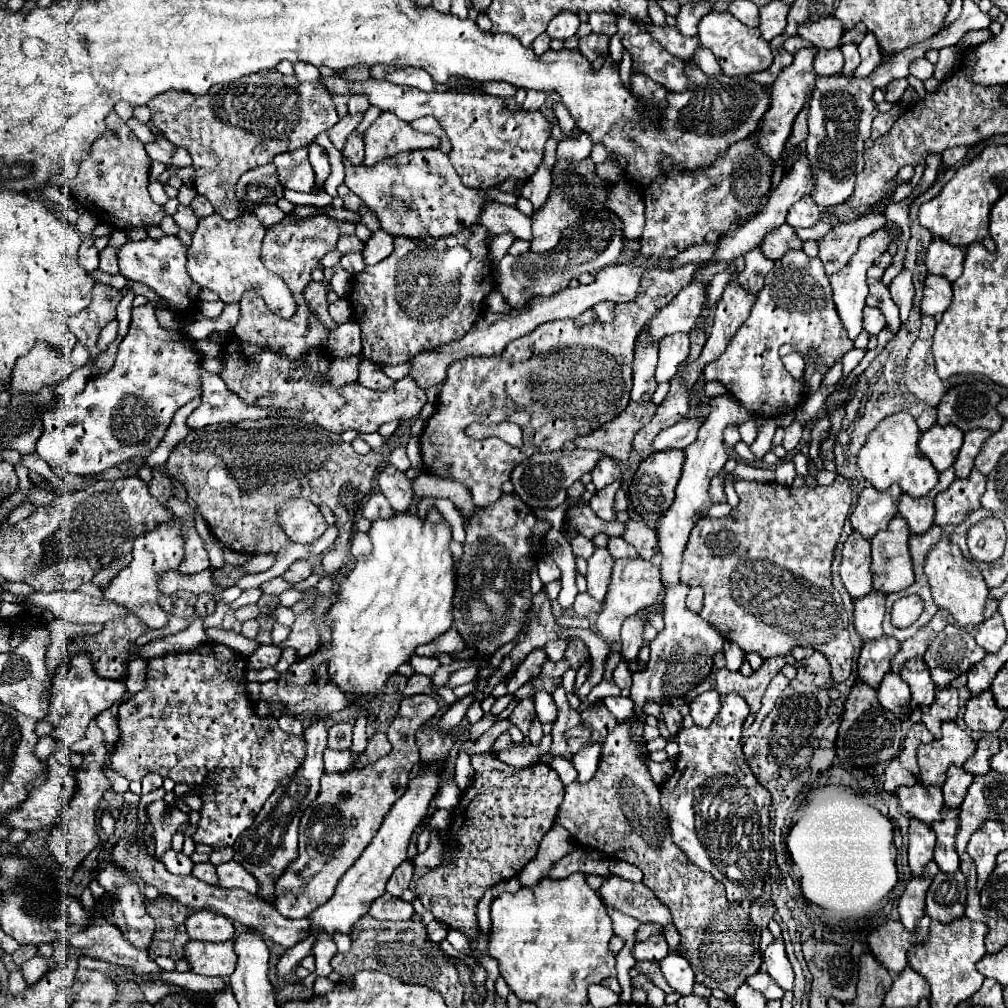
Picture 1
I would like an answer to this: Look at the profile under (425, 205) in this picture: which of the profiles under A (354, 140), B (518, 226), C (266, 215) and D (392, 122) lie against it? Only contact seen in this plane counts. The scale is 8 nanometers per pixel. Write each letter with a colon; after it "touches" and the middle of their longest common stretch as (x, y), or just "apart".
A: touches (354, 164)
B: touches (481, 211)
C: apart
D: touches (398, 154)

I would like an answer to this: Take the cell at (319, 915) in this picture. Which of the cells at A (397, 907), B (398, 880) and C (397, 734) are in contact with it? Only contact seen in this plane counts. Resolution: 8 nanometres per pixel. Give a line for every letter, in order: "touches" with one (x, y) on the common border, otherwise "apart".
A: touches (374, 900)
B: touches (391, 874)
C: touches (379, 827)

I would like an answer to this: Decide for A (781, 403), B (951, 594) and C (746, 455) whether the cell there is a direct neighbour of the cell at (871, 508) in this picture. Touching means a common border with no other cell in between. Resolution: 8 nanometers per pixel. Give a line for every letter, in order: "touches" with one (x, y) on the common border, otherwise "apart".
A: apart
B: apart
C: apart

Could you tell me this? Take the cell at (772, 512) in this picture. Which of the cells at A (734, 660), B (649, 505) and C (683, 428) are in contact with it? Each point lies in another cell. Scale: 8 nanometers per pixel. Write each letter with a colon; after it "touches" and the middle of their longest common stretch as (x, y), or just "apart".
A: touches (736, 644)
B: apart
C: apart

